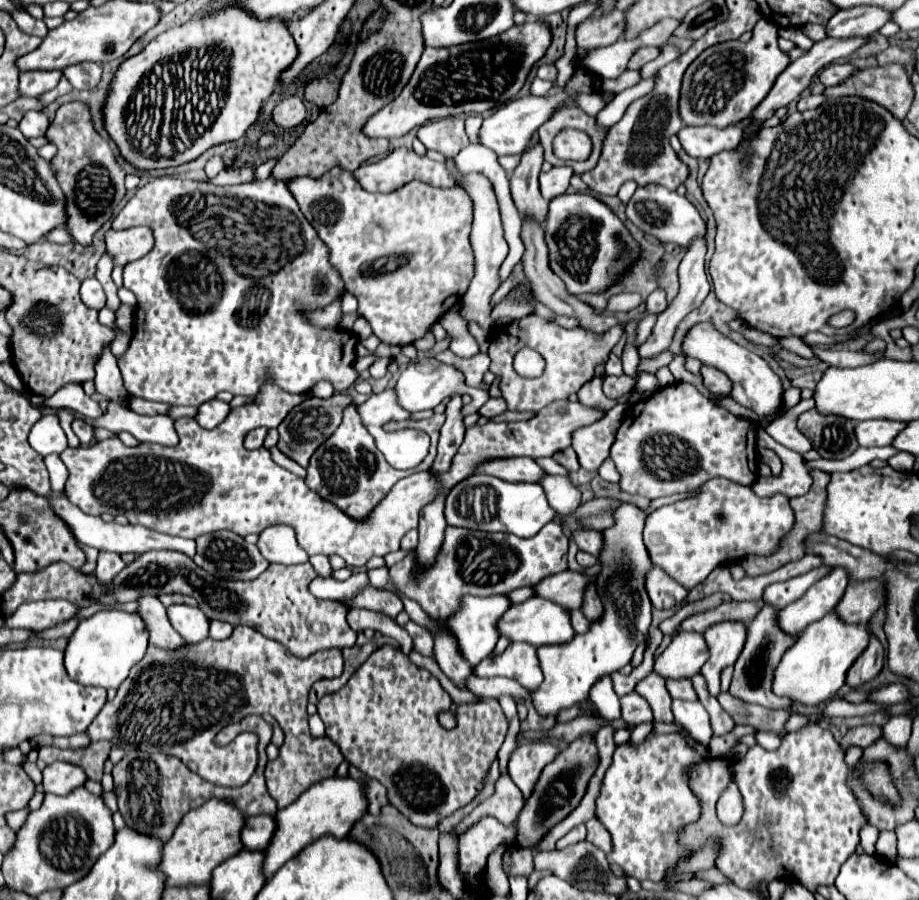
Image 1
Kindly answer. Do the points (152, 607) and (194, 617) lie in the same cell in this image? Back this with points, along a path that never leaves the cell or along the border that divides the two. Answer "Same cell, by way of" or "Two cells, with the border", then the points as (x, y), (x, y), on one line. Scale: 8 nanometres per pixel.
Two cells, with the border (167, 607), (167, 615), (170, 619), (170, 622), (172, 623), (172, 626), (189, 642), (189, 645)

